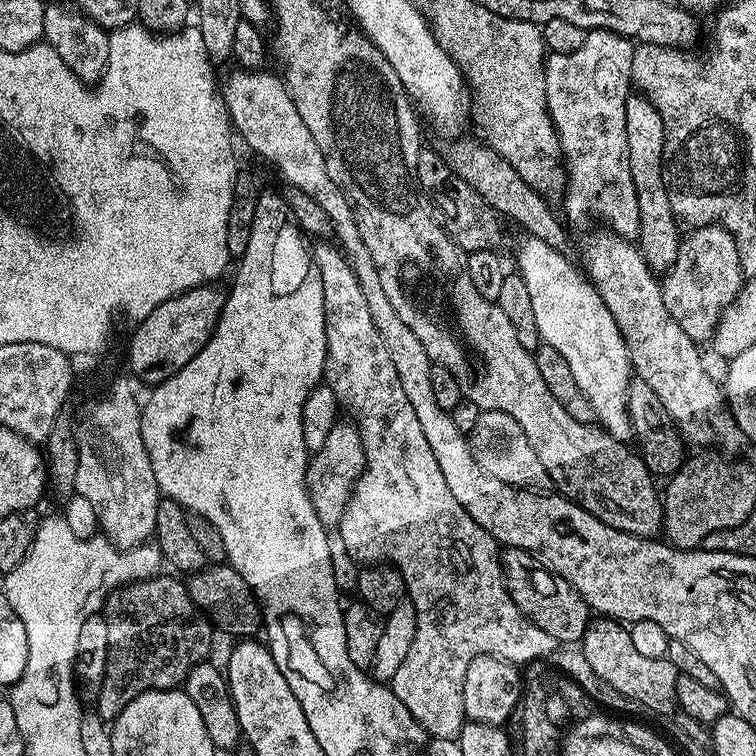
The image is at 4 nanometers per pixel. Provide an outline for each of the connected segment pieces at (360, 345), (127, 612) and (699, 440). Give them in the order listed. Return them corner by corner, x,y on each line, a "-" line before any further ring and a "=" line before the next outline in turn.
329,242
329,244
313,243
311,250
312,260
316,263
318,274
322,278
322,298
324,299
326,362
324,363
323,383
328,384
330,390
334,390
337,401
343,407
345,404
352,411
351,419
358,426
362,446
364,447
364,473
358,478
358,482
352,491
352,497
348,500
346,510
342,514
338,525
338,534
342,538
346,550
352,555
353,560
364,566
372,566
377,562
387,562
403,576
407,588
407,599
416,608
416,633
414,634
414,642
410,642
410,651
406,653
406,659
402,661
402,666
398,666
398,670
390,682
390,687
394,695
402,702
402,706
406,706
411,712
417,714
436,712
435,739
456,740
460,734
460,727
466,722
464,707
462,706
462,682
466,678
466,666
470,666
470,662
475,656
512,654
508,652
520,651
528,652
529,657
527,659
536,662
541,658
548,658
544,656
550,655
555,648
558,648
558,642
553,636
546,634
546,630
542,630
537,624
527,623
524,617
520,615
518,606
514,606
514,602
508,593
508,587
504,584
502,556
498,551
496,541
493,540
490,533
482,530
482,526
478,526
478,522
474,522
474,518
470,518
470,514
466,514
466,510
462,510
462,506
458,506
458,498
454,498
454,494
450,494
450,489
446,486
446,478
442,478
442,470
438,467
438,462
432,451
430,451
430,442
426,442
426,434
422,430
422,425
418,422
418,414
414,414
414,406
410,406
410,401
406,399
406,394
402,391
402,381
398,378
398,370
394,370
394,362
390,359
390,350
386,350
386,342
382,342
382,334
378,334
378,326
374,326
374,318
370,314
370,308
366,306
366,298
362,295
362,288
358,286
358,278
354,278
354,270
351,262
348,261
347,255
332,242
=
149,575
149,580
137,579
110,592
104,603
102,615
106,622
108,653
104,677
94,697
94,712
105,722
115,720
138,694
179,689
192,665
209,659
214,628
208,616
191,600
183,579
158,575
=
611,230
596,232
584,244
583,271
593,288
610,310
619,332
623,335
628,350
628,358
632,364
633,373
640,378
657,395
665,417
673,427
684,437
689,445
706,446
718,443
722,448
746,448
748,439
738,426
736,419
728,411
727,400
719,381
710,376
698,350
699,345
687,336
668,312
662,289
657,277
647,262
642,258
639,247
629,239
617,236

